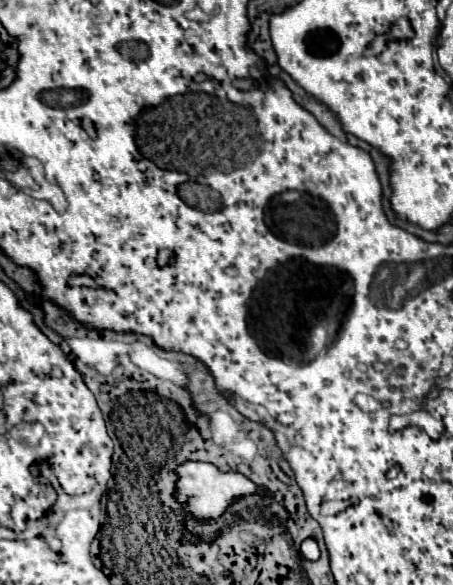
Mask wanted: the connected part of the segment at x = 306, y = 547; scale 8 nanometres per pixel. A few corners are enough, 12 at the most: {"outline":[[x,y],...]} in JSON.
{"outline":[[304,539],[300,545],[304,559],[316,561],[320,549],[314,539]]}

